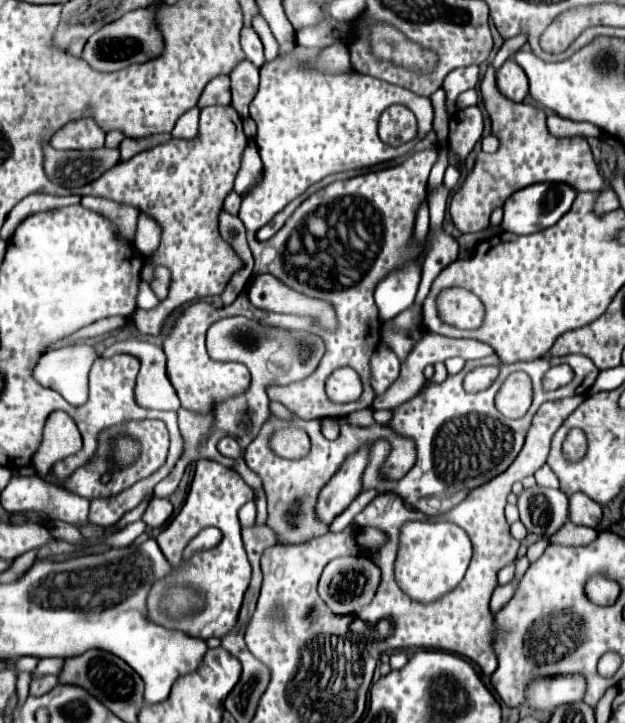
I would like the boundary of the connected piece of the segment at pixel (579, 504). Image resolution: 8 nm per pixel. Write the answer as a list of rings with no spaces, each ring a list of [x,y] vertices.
[[[574,493],[568,497],[568,517],[576,525],[586,525],[586,527],[596,527],[602,517],[602,507],[592,501],[584,493]]]

